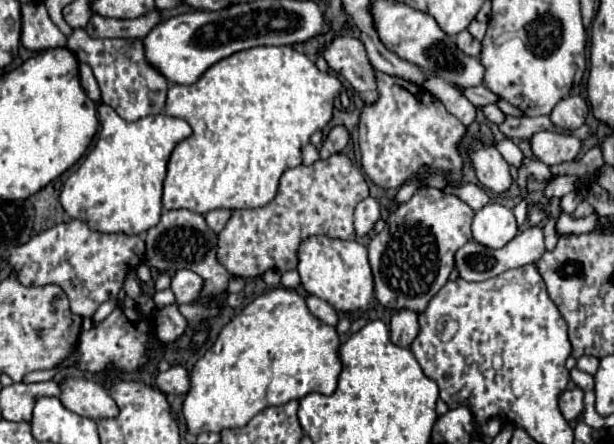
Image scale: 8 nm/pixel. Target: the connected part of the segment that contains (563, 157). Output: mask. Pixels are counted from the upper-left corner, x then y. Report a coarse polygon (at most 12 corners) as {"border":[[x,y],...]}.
{"border":[[538,132],[534,154],[548,166],[574,160],[580,138]]}

